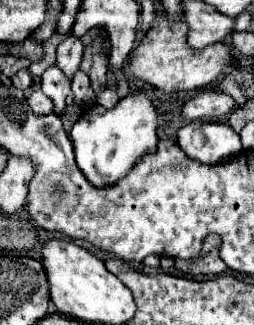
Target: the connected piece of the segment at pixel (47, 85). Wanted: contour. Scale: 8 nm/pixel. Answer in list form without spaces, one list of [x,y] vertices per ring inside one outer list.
[[[57,66],[47,68],[41,80],[41,90],[45,92],[45,96],[53,100],[53,106],[55,106],[53,112],[57,116],[65,114],[65,98],[71,92],[71,82],[67,80],[67,76],[63,76],[63,72]]]

